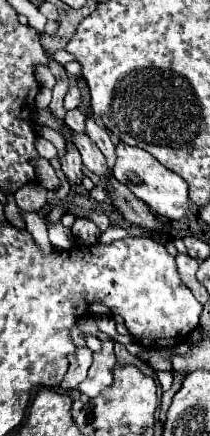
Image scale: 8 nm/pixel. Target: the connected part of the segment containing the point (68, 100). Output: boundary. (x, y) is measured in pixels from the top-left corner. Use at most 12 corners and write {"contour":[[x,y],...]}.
{"contour":[[69,87],[65,95],[65,109],[79,107],[79,87]]}

